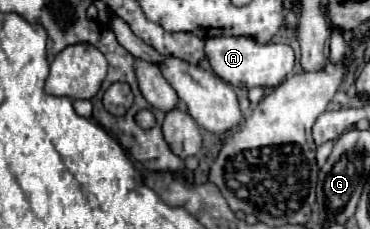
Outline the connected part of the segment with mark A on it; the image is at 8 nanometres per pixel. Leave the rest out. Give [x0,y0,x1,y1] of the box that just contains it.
[205,35,295,89]

